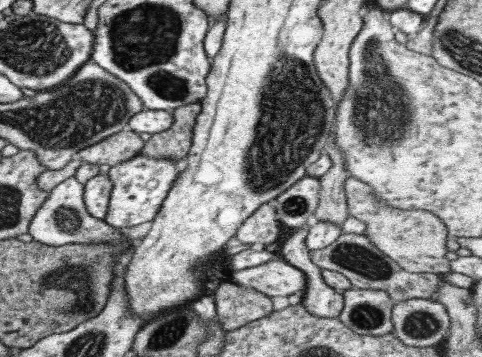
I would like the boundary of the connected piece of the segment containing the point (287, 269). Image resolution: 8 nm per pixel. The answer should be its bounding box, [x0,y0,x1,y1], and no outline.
[225,258,305,296]

